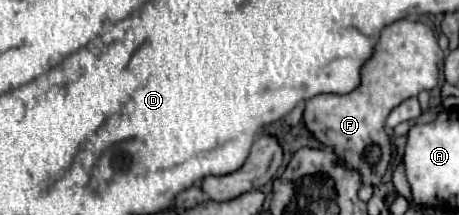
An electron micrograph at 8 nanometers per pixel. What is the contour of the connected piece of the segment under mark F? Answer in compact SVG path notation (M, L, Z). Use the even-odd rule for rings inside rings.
M397 20L383 28L381 38L375 46L373 56L361 68L361 84L345 94L319 94L313 96L307 106L303 120L307 128L315 134L319 142L333 148L339 158L345 158L347 164L363 176L367 184L383 182L383 174L391 160L391 142L385 134L385 118L389 112L399 106L403 100L417 96L421 90L431 90L439 80L439 62L443 60L443 50L437 44L433 30L427 24ZM377 144L381 148L381 158L377 164L371 164L365 148Z

